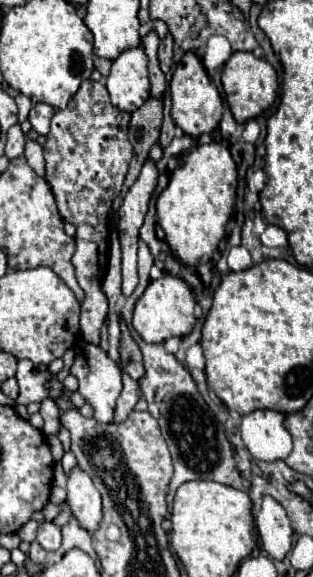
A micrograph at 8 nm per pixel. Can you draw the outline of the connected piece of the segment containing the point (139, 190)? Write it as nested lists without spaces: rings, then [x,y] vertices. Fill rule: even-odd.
[[[151,159],[145,161],[137,181],[127,191],[119,207],[119,239],[123,253],[123,295],[129,297],[139,283],[137,277],[137,241],[149,199],[157,185],[157,167]]]

